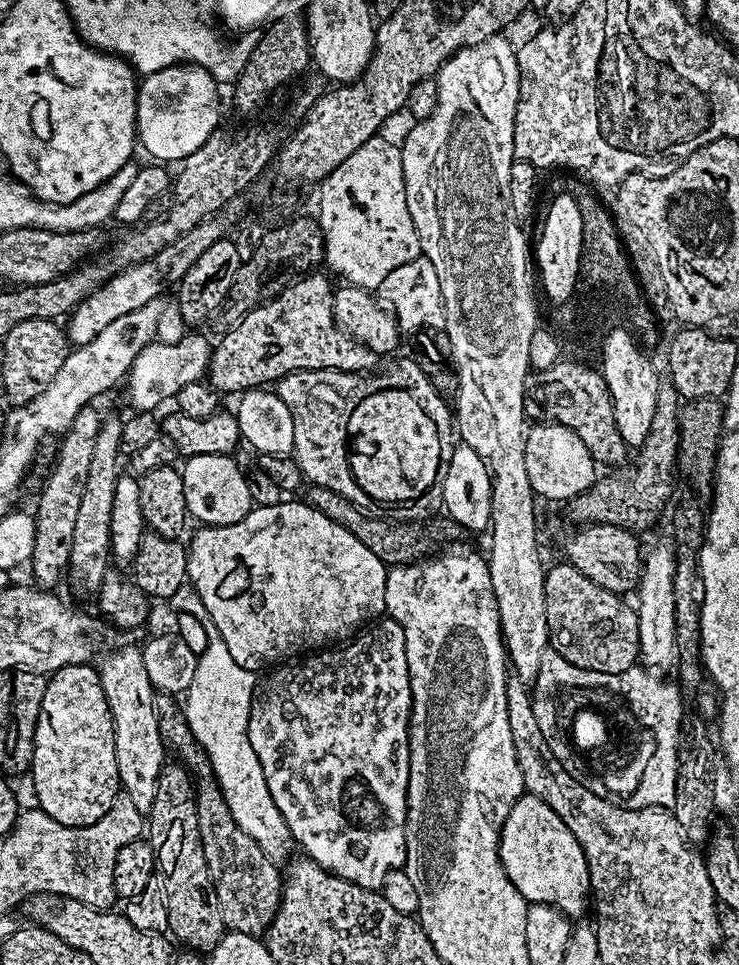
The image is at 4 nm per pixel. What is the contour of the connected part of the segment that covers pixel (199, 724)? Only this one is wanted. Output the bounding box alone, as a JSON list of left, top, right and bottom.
[182,627,293,856]

